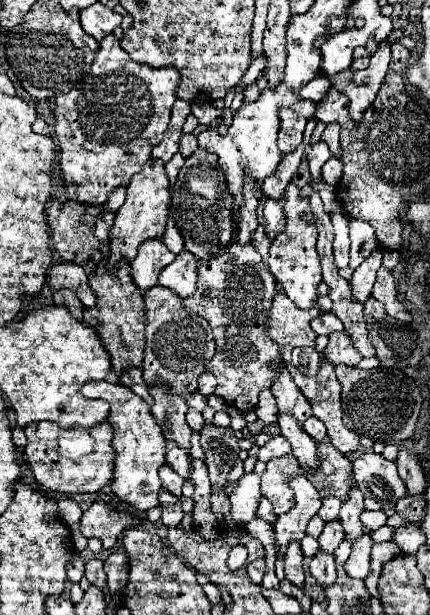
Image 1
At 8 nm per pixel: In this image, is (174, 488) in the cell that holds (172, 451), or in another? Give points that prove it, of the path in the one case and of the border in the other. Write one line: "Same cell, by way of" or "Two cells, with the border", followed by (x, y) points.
Two cells, with the border (166, 463), (169, 464), (170, 467), (173, 467), (173, 470), (176, 470), (184, 479)

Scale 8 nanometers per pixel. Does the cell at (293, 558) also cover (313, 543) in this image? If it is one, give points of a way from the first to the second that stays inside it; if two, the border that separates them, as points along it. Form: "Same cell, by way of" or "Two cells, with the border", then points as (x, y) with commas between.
Two cells, with the border (299, 541), (301, 550), (303, 551), (304, 557), (306, 559)

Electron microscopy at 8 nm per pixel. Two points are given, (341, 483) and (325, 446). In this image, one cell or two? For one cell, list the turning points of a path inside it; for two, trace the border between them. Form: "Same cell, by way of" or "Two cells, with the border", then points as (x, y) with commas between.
Same cell, by way of (343, 471)

